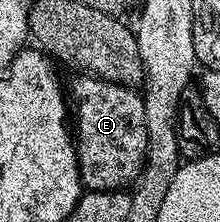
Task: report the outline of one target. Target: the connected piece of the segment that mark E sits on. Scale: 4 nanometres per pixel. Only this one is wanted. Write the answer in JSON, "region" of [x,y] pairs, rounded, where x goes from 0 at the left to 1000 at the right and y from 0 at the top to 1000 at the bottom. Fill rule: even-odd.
{"region":[[[368,342],[314,387],[332,446],[332,617],[359,725],[359,806],[400,860],[559,856],[614,829],[668,730],[668,586],[655,428],[627,401],[418,342]]]}

